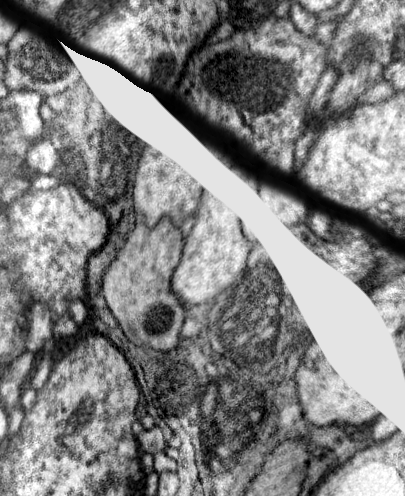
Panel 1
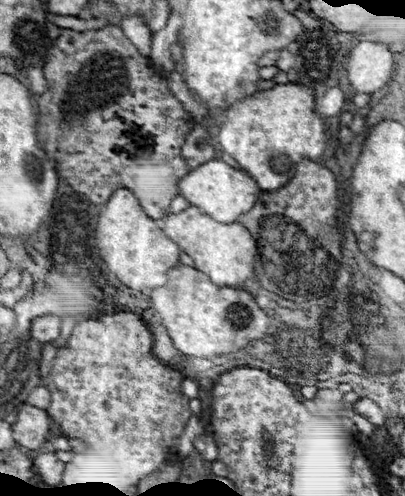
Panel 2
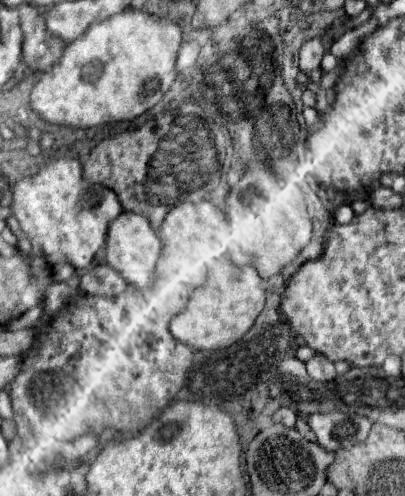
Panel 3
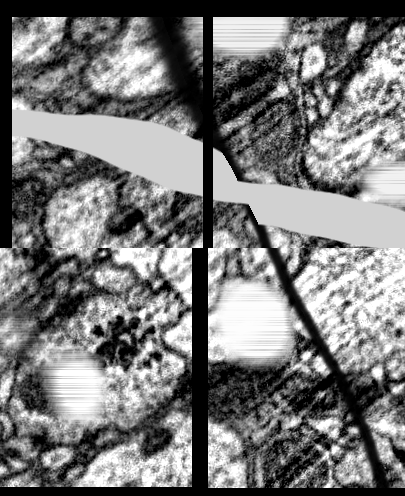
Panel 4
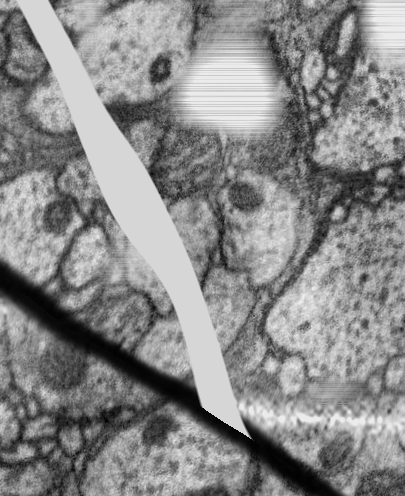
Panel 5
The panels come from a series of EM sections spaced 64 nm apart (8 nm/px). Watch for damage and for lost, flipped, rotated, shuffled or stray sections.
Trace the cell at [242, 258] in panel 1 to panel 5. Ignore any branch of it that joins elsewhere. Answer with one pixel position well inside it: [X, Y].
[193, 228]

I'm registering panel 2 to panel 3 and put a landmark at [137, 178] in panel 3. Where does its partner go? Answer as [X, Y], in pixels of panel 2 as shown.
[291, 209]

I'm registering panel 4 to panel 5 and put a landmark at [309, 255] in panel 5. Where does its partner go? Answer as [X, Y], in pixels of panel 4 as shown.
[295, 271]

